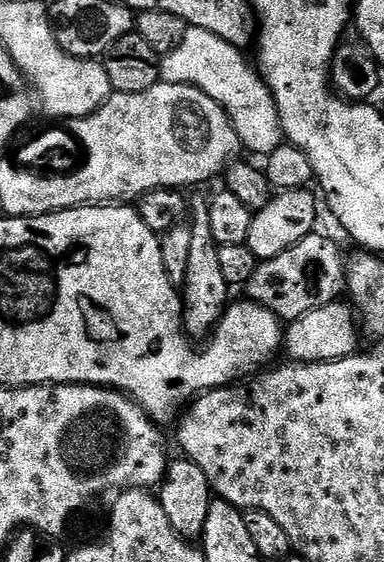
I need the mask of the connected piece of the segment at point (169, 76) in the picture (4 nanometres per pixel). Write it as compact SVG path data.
M190 28L176 49L161 59L160 78L163 82L195 86L200 88L200 92L212 96L212 100L216 100L216 104L220 104L220 108L224 108L230 117L230 123L234 125L243 147L265 156L283 145L282 121L270 90L255 67L246 63L242 54L245 53L239 47L212 36L208 31Z

